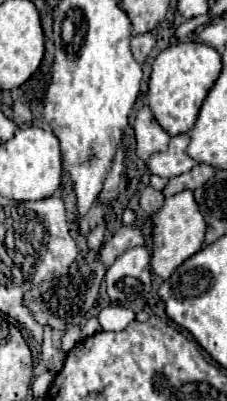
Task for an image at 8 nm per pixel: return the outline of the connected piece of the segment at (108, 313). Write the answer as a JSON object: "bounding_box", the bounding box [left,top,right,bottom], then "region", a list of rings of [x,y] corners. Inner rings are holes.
{"bounding_box":[98,305,136,331],"region":[[[110,305],[98,314],[102,331],[124,331],[134,319],[136,319],[136,311],[119,305]]]}

